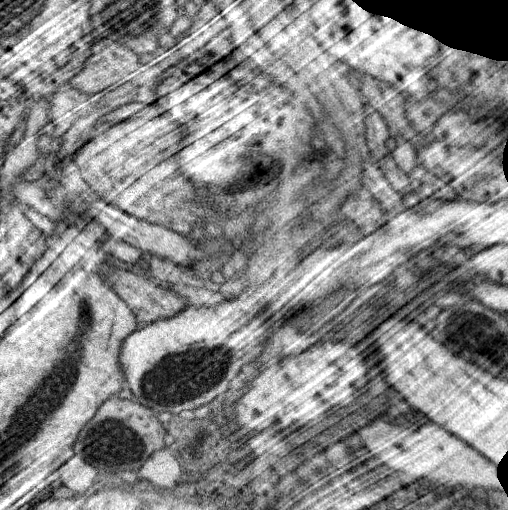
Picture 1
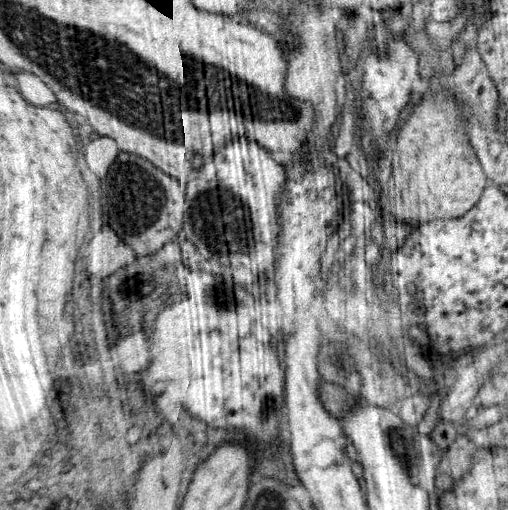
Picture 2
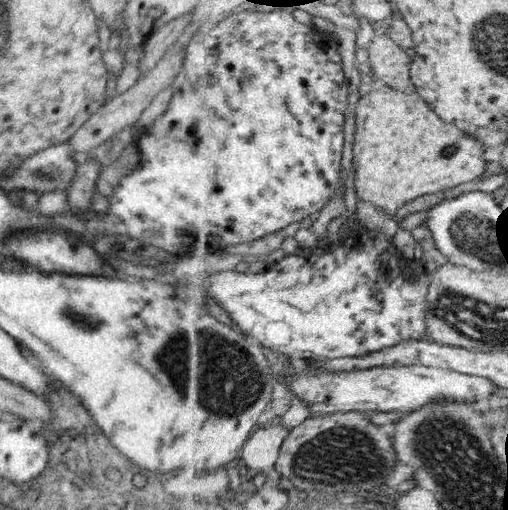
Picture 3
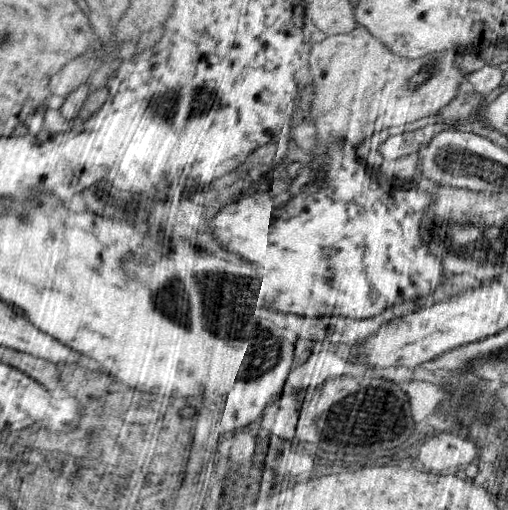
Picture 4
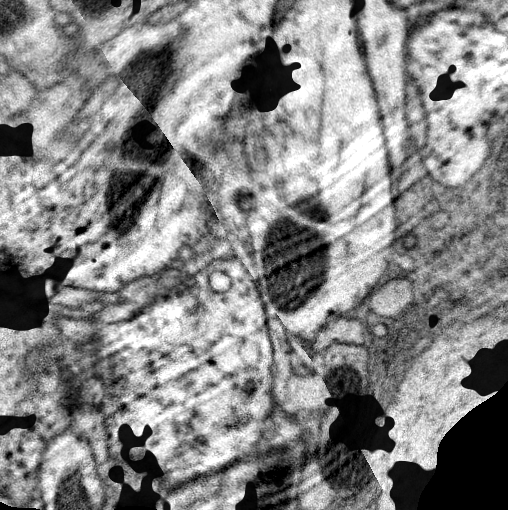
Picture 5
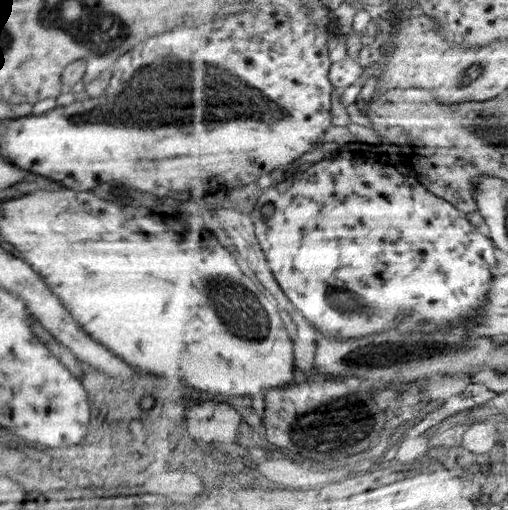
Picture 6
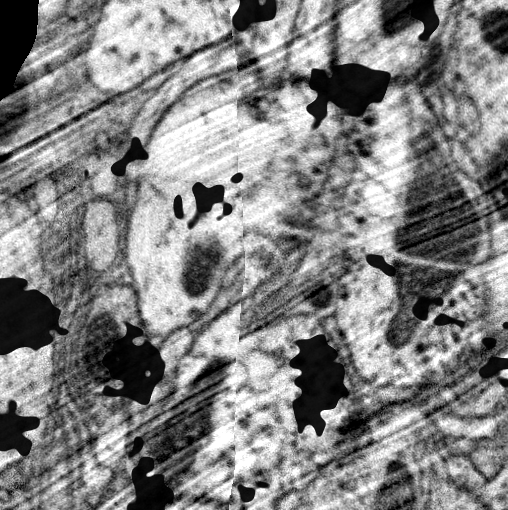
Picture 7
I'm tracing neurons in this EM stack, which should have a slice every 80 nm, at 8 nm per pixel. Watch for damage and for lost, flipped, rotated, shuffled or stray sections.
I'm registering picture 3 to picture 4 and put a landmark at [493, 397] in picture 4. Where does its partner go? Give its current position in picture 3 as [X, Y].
[487, 463]

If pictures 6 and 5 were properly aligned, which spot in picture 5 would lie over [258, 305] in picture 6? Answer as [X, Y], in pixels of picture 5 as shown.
[274, 292]

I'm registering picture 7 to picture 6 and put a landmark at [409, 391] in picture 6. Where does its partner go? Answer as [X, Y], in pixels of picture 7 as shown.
[116, 413]

